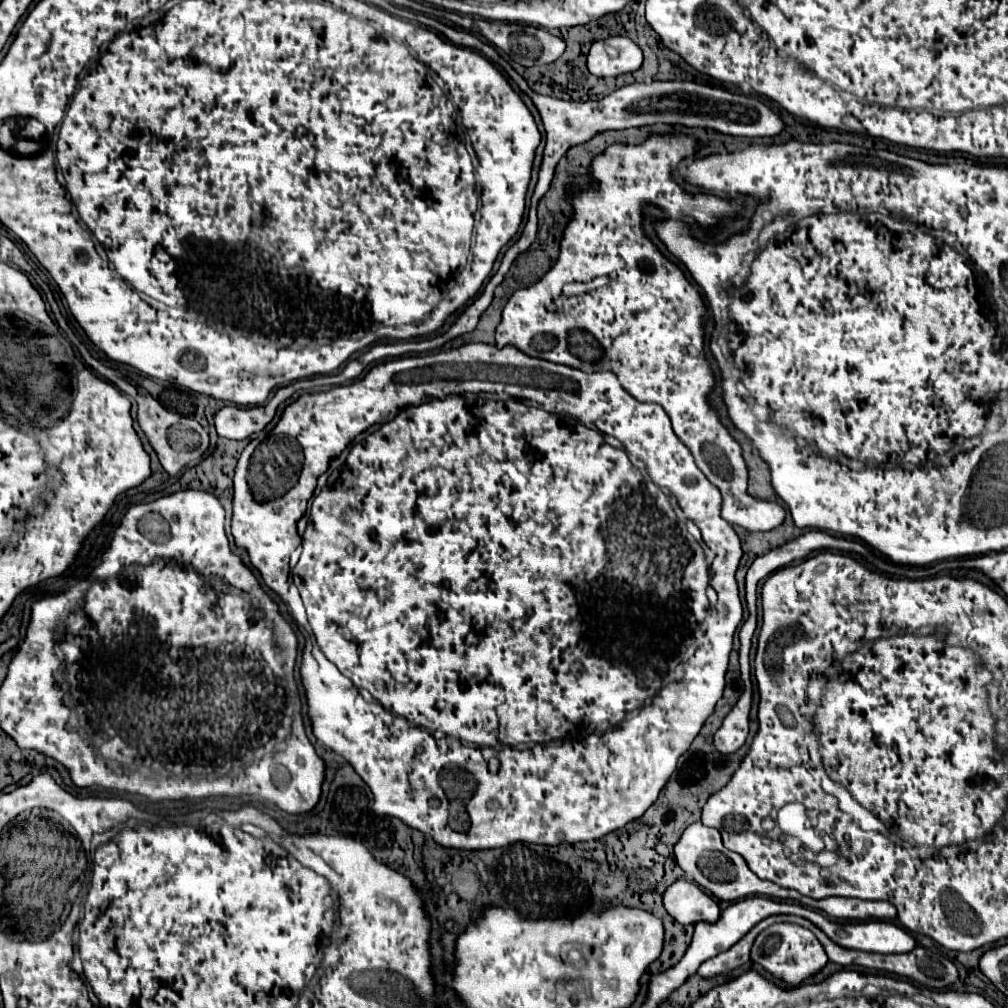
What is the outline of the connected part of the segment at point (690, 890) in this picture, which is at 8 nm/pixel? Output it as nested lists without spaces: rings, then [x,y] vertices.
[[[677,879],[667,887],[663,907],[681,925],[695,925],[699,921],[715,923],[721,915],[717,903],[695,883]]]

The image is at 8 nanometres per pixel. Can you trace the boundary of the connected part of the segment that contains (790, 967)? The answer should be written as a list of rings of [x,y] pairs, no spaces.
[[[777,923],[757,935],[751,947],[751,961],[759,963],[773,977],[781,979],[785,987],[793,989],[805,983],[807,979],[811,979],[813,975],[817,975],[827,965],[829,959],[827,959],[825,949],[821,947],[817,937],[809,929],[793,925],[793,923]]]

